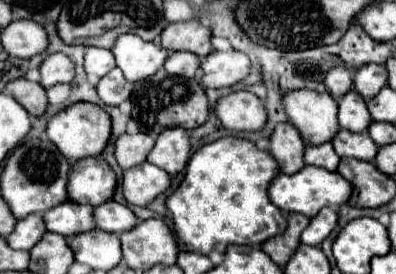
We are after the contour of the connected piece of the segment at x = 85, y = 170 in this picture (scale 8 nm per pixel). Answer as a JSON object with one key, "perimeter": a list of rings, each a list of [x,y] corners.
{"perimeter":[[[91,156],[75,162],[69,174],[69,200],[77,204],[99,206],[113,198],[117,176],[101,156]]]}

